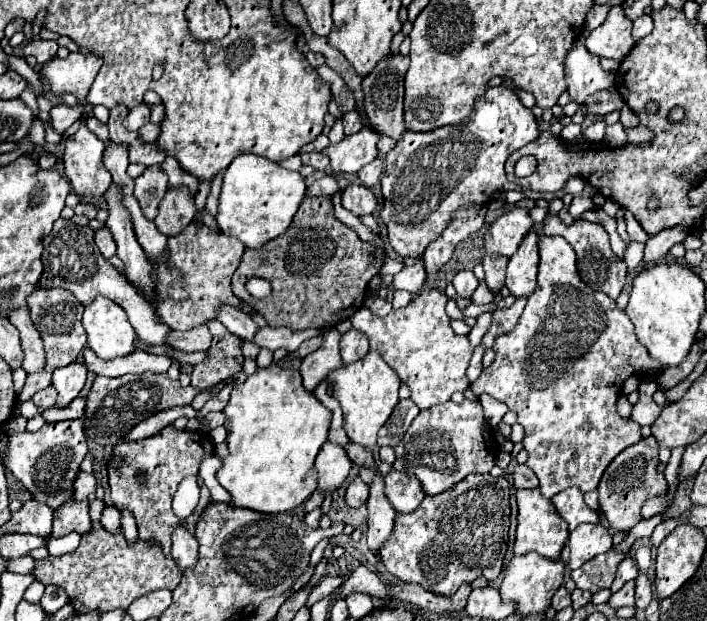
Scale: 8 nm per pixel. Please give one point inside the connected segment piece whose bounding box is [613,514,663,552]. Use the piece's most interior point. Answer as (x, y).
(644, 529)

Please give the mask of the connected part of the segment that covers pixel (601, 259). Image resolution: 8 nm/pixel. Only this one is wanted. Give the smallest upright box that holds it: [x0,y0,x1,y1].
[543,198,627,298]

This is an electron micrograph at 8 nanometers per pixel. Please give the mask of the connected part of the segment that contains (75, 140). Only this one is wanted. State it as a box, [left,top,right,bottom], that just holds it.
[63,122,111,198]

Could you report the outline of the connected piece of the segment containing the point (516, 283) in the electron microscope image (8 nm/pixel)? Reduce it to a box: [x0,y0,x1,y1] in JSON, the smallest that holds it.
[505,230,539,296]

